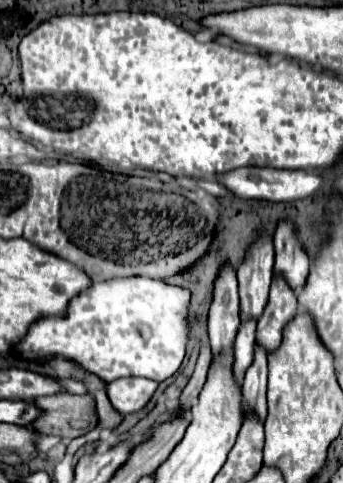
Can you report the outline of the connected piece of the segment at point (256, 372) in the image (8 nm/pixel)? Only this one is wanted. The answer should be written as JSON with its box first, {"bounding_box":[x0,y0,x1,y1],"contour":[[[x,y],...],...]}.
{"bounding_box":[243,345,267,421],"contour":[[[255,345],[255,361],[251,363],[251,369],[247,369],[243,379],[243,407],[245,413],[253,411],[261,421],[265,421],[267,415],[265,389],[267,389],[267,351]]]}

